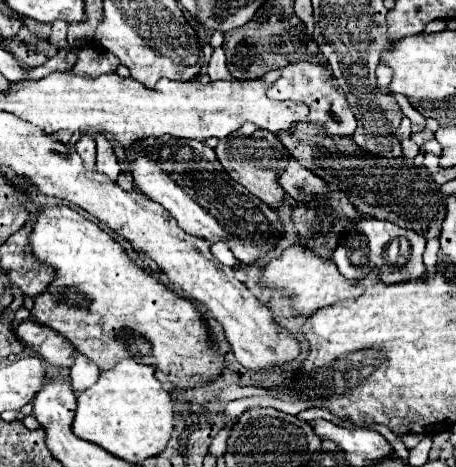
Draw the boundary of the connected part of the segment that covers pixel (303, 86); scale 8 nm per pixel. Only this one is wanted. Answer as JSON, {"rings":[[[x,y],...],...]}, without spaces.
{"rings":[[[295,62],[281,70],[281,78],[269,88],[267,96],[273,100],[303,100],[311,108],[309,124],[317,124],[325,128],[331,136],[353,136],[357,120],[353,112],[347,108],[343,92],[333,84],[331,72],[325,66],[313,66],[309,62]]]}

